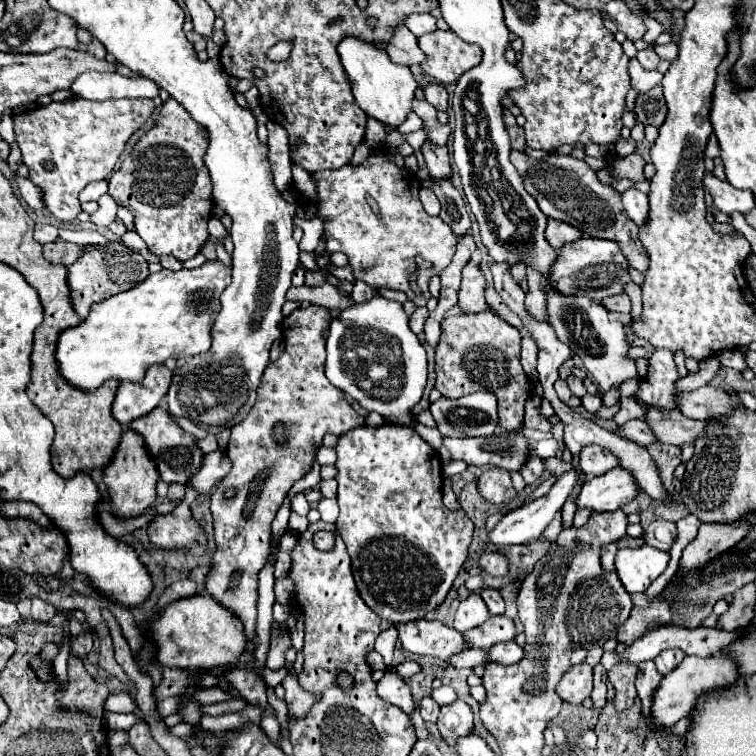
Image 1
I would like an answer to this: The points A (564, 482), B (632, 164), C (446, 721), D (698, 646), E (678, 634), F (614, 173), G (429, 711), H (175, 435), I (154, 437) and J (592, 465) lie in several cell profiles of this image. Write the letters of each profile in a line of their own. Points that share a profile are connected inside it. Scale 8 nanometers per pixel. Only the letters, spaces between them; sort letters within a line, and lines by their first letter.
A
B F
C
D E
G
H I
J

